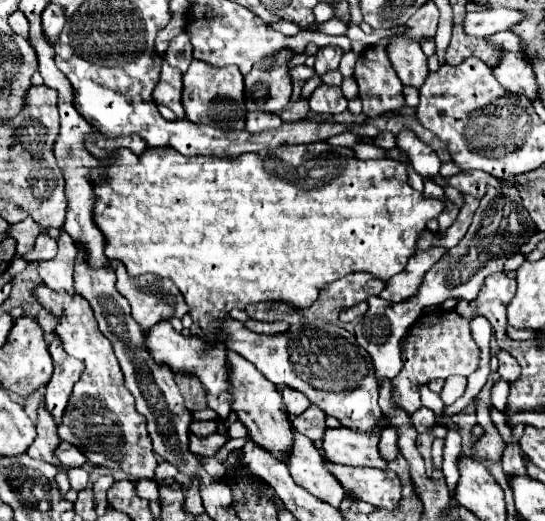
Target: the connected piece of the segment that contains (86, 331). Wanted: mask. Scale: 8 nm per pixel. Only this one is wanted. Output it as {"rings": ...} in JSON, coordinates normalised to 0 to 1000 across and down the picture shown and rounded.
{"rings":[[[68,549],[64,568],[90,599],[105,607],[112,599],[119,603],[101,637],[108,641],[108,649],[116,649],[116,668],[123,672],[123,679],[156,699],[156,714],[134,741],[134,756],[108,814],[108,841],[145,860],[163,887],[185,898],[226,902],[251,921],[281,917],[292,887],[277,856],[266,798],[248,787],[244,756],[229,745],[229,726],[207,679],[204,656],[182,637],[163,580],[156,580],[156,572],[141,564],[127,568],[123,560],[101,560],[86,549]]]}

